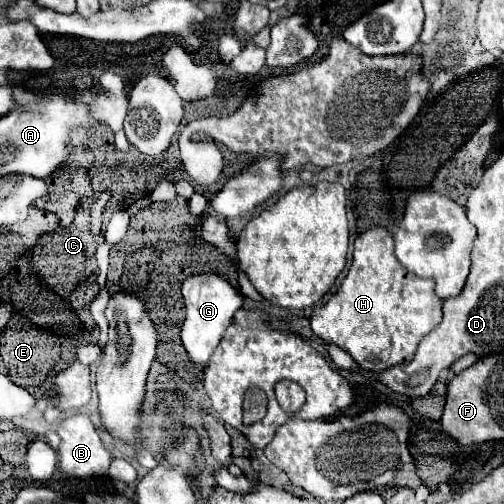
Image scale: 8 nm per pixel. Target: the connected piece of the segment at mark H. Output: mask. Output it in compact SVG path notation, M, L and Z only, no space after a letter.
M371 228L355 240L353 264L345 280L323 306L313 310L309 326L313 334L319 336L323 342L329 342L329 344L333 342L341 350L349 352L355 358L355 362L361 364L365 370L377 372L397 364L409 364L413 360L421 338L441 322L443 318L441 304L443 304L441 298L437 298L433 290L433 280L417 278L415 274L409 274L401 266L401 262L397 262L393 254L393 236L385 228Z

